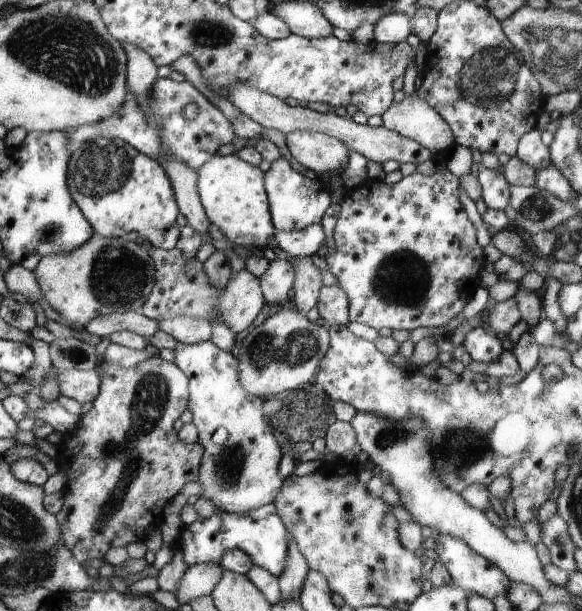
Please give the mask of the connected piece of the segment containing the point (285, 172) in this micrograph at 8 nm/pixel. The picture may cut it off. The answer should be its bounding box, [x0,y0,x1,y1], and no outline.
[267,156,333,232]

